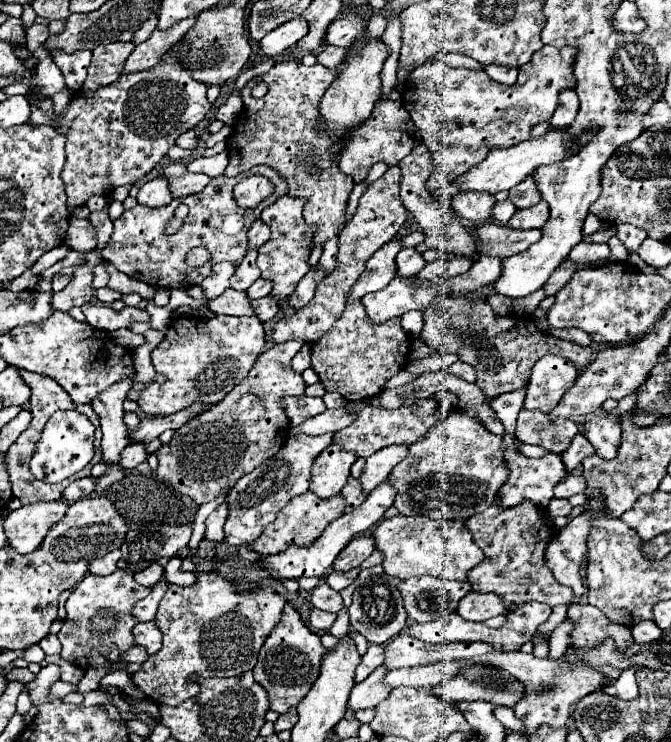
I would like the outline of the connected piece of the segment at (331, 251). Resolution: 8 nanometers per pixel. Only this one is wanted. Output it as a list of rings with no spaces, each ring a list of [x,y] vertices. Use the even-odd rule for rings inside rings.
[[[332,238],[324,244],[324,254],[320,258],[320,266],[326,268],[326,272],[332,272],[336,256],[338,256],[338,238]]]

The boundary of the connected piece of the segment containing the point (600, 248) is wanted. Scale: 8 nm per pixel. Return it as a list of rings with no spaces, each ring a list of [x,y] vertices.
[[[586,240],[576,244],[568,256],[568,260],[574,260],[574,262],[596,262],[596,260],[608,260],[608,258],[610,258],[608,244],[594,244]]]

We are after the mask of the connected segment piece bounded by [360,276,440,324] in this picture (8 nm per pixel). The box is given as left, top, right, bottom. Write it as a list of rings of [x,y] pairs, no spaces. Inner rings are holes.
[[[396,276],[390,284],[378,292],[366,294],[360,302],[366,308],[366,316],[372,324],[384,324],[390,318],[402,316],[410,310],[424,310],[440,292],[418,290],[408,284],[408,278]]]

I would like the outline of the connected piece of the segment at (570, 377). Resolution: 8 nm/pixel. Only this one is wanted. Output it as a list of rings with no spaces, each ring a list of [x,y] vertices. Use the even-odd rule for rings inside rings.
[[[554,354],[542,356],[532,368],[524,408],[552,412],[576,378],[578,370],[568,358]]]

